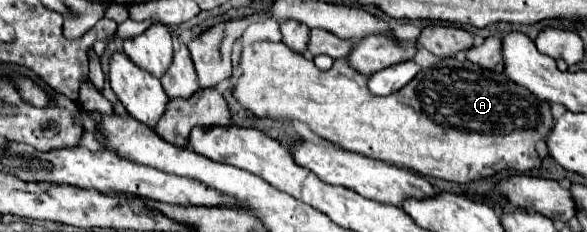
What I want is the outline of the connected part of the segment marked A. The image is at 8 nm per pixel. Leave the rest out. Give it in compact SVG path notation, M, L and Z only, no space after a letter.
M262 40L244 46L240 52L238 68L242 74L238 76L232 94L254 116L280 122L300 120L308 124L314 134L340 144L344 150L356 150L362 156L402 166L422 176L460 184L492 176L500 170L512 170L520 174L538 168L540 156L536 152L536 142L548 134L554 122L548 104L530 94L530 90L510 82L504 74L494 74L480 66L476 70L476 64L468 60L458 62L448 58L446 64L442 62L428 66L428 70L420 70L404 88L384 98L368 92L368 76L350 68L344 58L334 60L334 66L322 72L310 58L290 50L282 42Z

